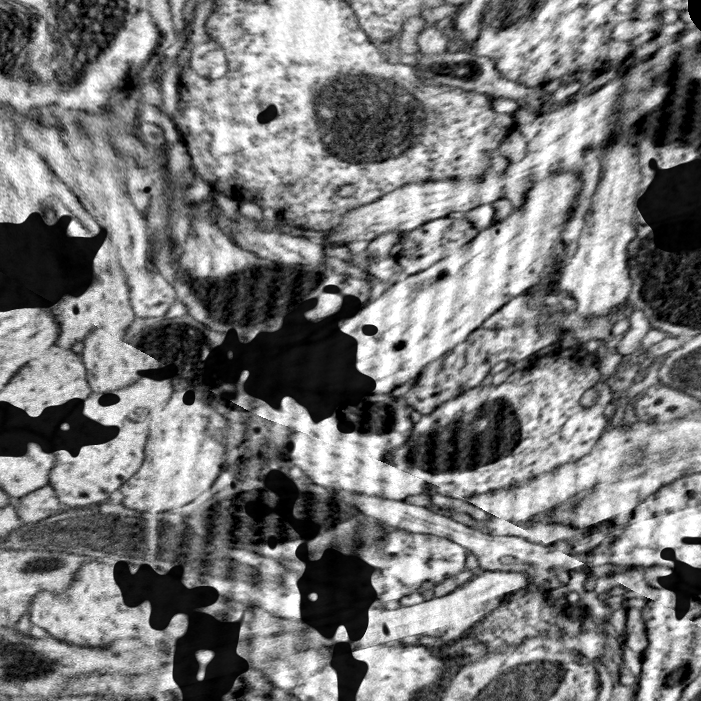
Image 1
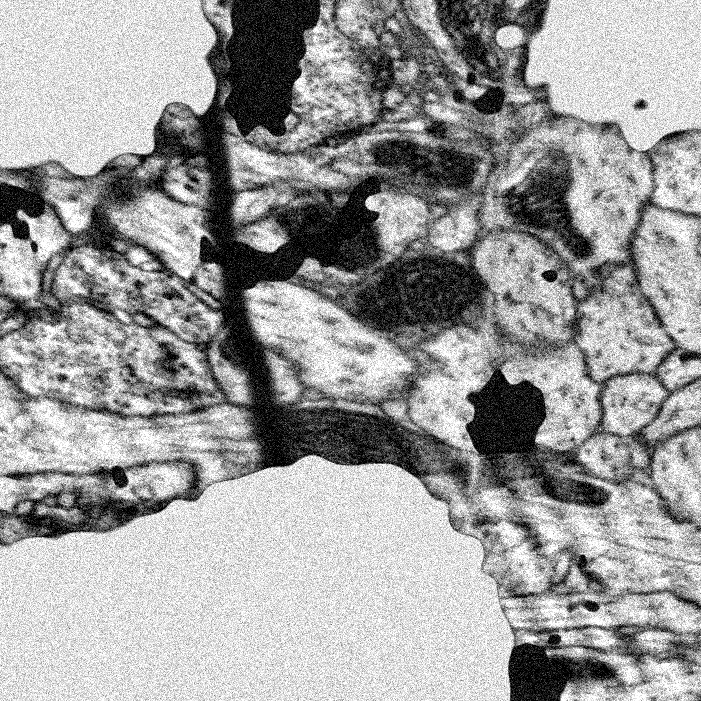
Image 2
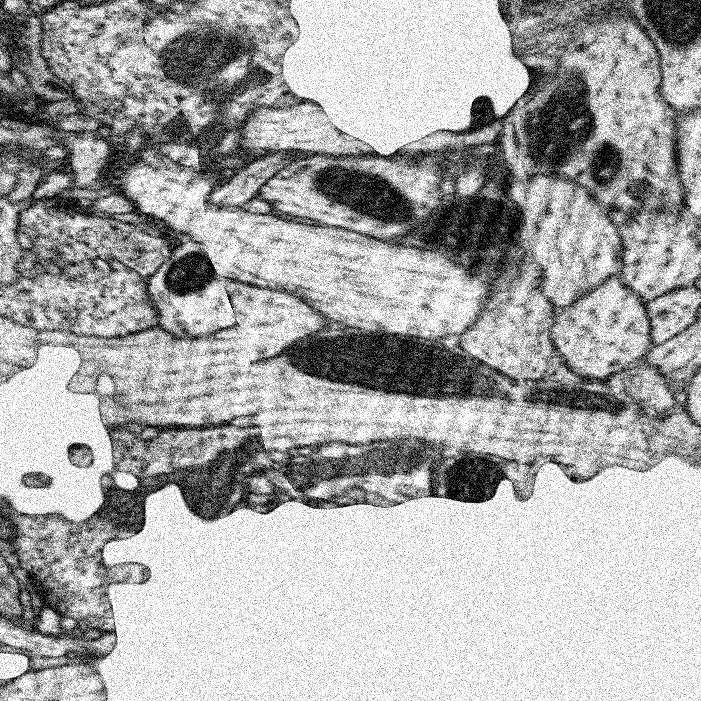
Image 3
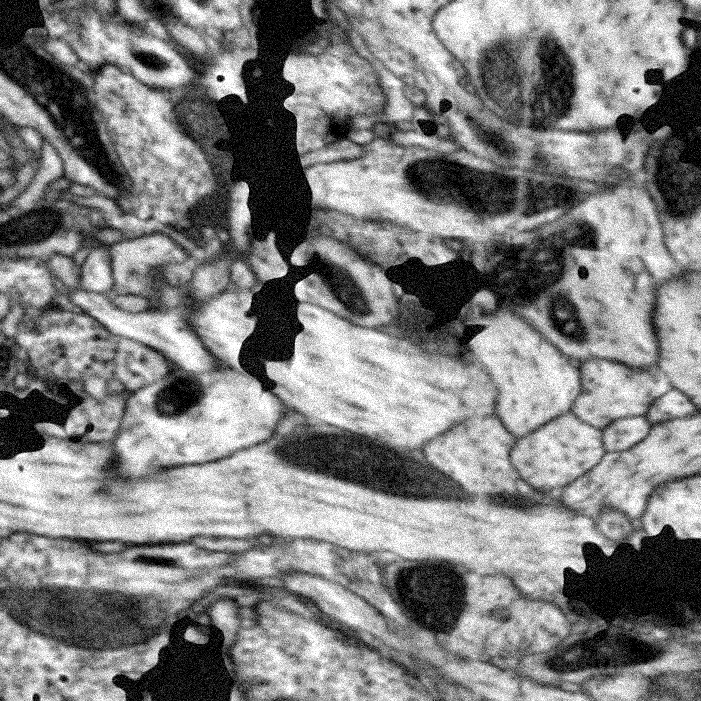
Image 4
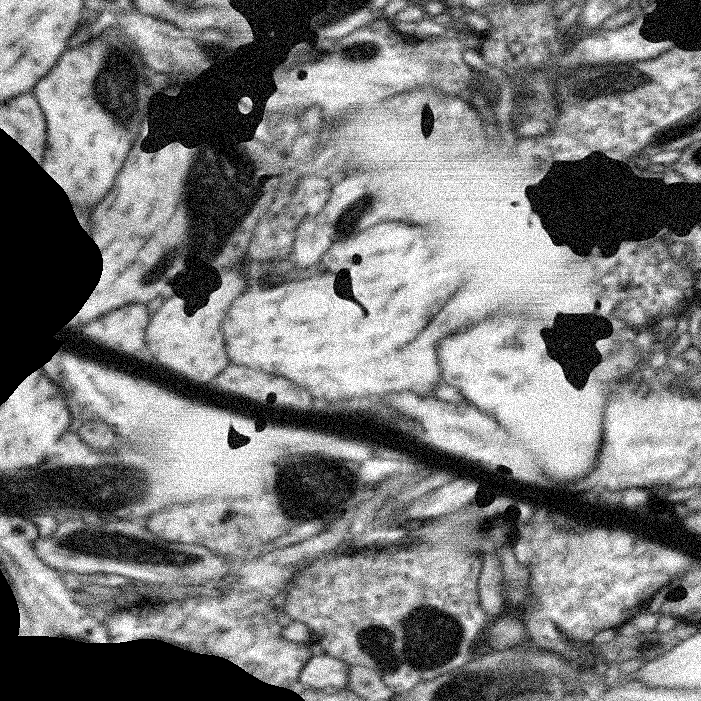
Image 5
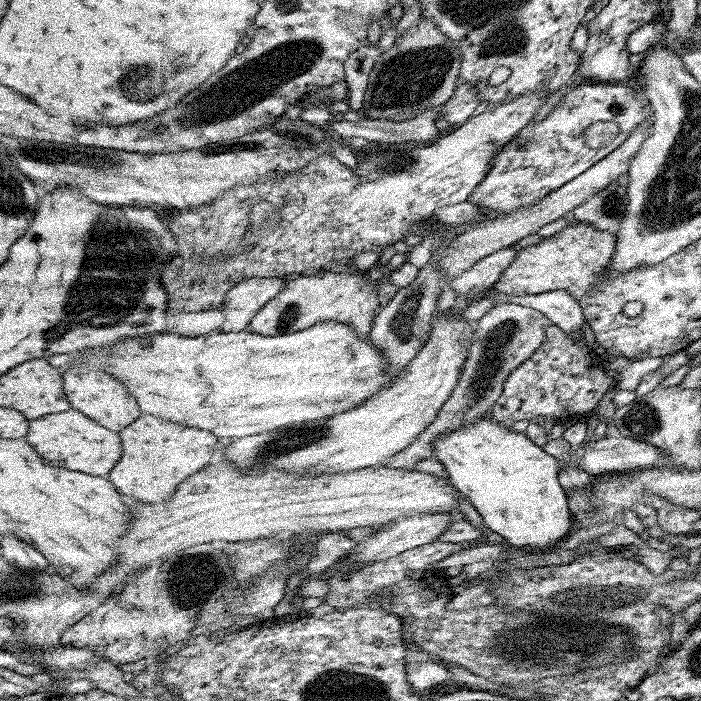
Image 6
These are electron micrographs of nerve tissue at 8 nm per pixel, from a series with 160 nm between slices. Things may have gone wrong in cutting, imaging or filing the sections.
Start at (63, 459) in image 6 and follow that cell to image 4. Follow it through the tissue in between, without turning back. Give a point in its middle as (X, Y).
(559, 452)

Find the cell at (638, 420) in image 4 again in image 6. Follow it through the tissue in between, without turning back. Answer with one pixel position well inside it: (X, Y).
(4, 423)

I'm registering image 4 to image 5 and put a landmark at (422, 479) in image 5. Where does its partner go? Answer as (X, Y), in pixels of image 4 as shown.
(331, 564)

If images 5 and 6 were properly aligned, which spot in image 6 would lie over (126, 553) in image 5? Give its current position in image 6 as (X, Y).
(42, 654)

